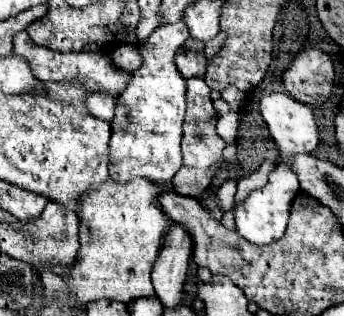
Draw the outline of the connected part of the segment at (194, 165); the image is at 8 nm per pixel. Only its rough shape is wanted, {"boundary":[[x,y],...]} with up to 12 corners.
{"boundary":[[202,77],[186,79],[182,159],[172,179],[200,199],[226,143]]}

